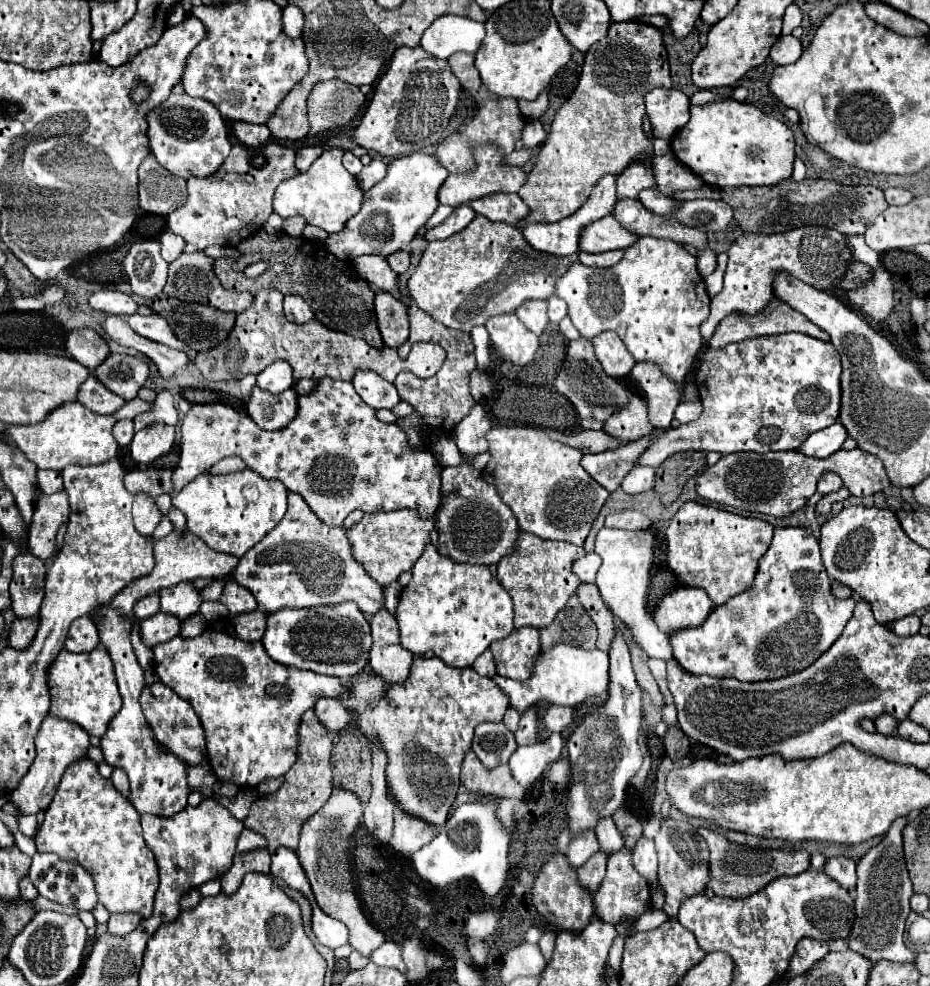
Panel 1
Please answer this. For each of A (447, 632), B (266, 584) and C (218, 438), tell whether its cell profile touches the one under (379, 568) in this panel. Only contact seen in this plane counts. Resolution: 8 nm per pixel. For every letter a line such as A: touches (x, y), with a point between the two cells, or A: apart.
A: touches (421, 553)
B: touches (358, 560)
C: touches (401, 509)

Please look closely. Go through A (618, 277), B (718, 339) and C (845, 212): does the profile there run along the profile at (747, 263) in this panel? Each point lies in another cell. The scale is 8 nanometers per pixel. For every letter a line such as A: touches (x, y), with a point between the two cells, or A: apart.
A: touches (703, 321)
B: touches (739, 312)
C: touches (796, 227)

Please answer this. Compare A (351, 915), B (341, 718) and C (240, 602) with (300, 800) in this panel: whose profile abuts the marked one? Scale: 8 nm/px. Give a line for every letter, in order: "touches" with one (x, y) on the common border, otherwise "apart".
A: touches (309, 819)
B: touches (321, 724)
C: apart

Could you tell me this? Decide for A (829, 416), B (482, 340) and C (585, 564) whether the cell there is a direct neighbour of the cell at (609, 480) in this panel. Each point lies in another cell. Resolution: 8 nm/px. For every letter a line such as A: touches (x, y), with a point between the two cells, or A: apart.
A: touches (641, 453)
B: apart
C: apart

